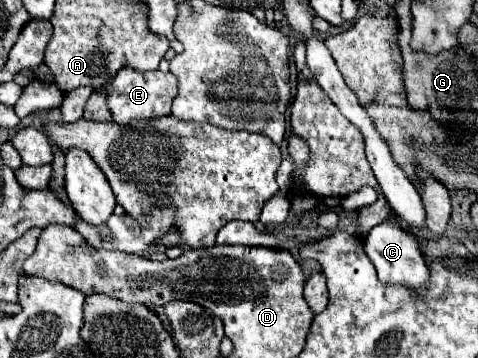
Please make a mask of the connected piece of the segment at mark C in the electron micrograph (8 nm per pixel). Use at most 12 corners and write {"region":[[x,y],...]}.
{"region":[[394,218],[364,240],[380,282],[426,288],[418,242]]}

